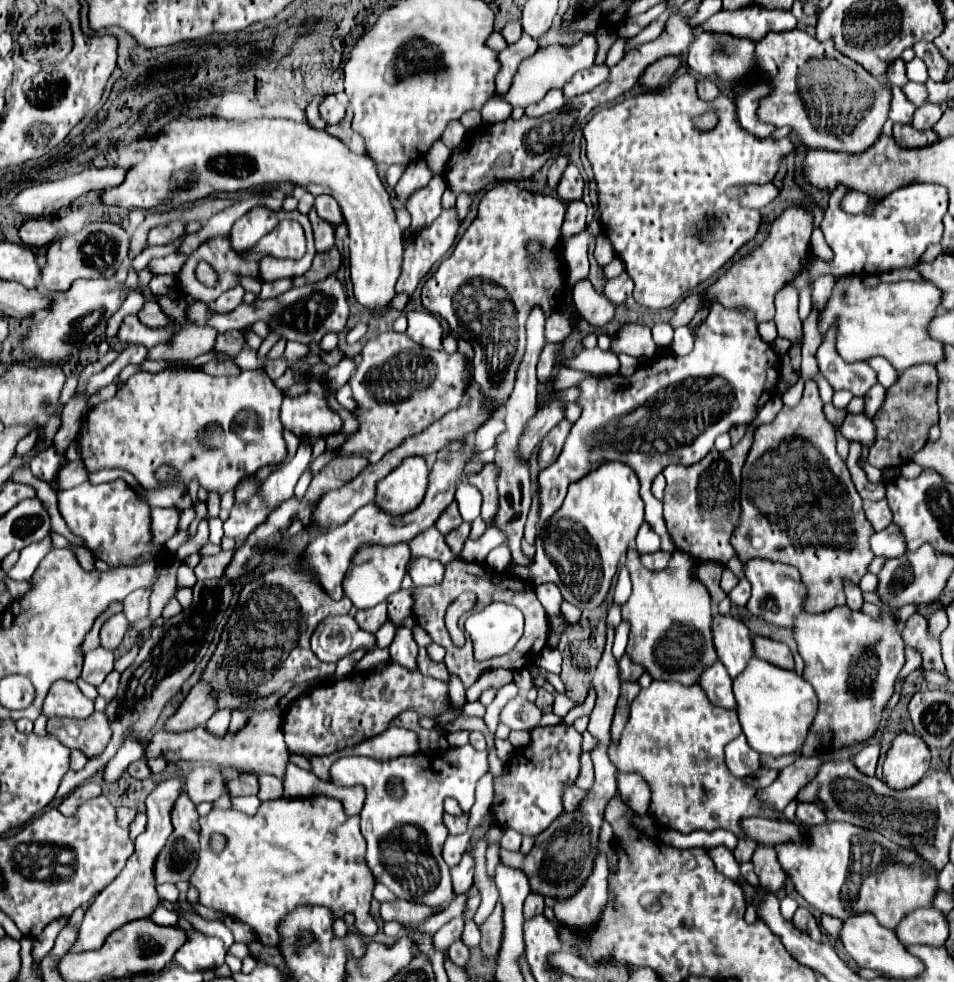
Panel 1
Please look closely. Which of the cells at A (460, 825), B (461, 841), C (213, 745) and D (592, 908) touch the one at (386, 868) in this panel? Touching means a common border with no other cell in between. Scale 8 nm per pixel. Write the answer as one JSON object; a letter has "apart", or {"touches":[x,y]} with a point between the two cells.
{"A":{"touches":[445,823]},"B":{"touches":[441,853]},"C":"apart","D":"apart"}

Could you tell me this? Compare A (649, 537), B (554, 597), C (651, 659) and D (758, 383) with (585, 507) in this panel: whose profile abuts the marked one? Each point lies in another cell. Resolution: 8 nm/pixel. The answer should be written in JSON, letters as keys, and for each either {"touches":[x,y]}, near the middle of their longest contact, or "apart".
{"A":{"touches":[637,533]},"B":{"touches":[556,585]},"C":{"touches":[626,552]},"D":{"touches":[595,469]}}

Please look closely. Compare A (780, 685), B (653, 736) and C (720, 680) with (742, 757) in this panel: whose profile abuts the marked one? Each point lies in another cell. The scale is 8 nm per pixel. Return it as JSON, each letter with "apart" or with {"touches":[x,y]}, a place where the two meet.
{"A":{"touches":[751,746]},"B":{"touches":[724,759]},"C":"apart"}

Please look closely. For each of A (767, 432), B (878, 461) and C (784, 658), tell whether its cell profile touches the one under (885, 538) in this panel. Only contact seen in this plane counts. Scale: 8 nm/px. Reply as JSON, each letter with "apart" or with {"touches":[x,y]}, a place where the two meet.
{"A":{"touches":[870,545]},"B":"apart","C":"apart"}

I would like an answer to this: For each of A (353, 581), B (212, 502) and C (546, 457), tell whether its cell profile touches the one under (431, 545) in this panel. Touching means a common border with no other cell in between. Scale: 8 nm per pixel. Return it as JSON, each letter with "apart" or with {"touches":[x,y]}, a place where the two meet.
{"A":{"touches":[410,549]},"B":"apart","C":"apart"}

